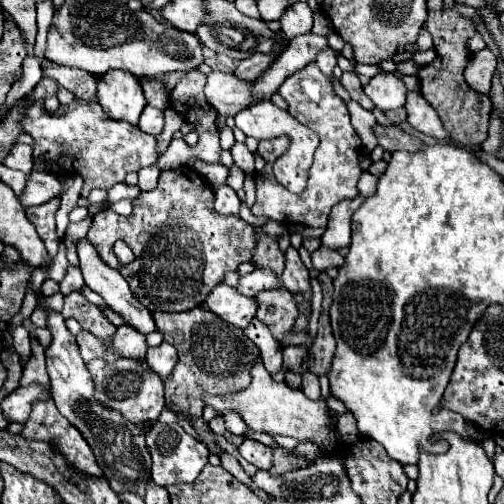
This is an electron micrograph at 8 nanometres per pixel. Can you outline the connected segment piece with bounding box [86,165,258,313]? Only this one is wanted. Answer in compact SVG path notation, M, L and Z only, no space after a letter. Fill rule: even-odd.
M190 165L170 169L160 175L156 189L140 193L132 201L132 217L122 217L112 209L104 209L94 215L94 223L86 237L114 269L116 255L112 245L118 239L130 245L136 259L124 267L118 265L118 271L128 281L134 297L150 313L190 311L206 301L210 291L224 281L226 273L250 261L258 245L254 225L242 217L218 215L212 197L212 187Z

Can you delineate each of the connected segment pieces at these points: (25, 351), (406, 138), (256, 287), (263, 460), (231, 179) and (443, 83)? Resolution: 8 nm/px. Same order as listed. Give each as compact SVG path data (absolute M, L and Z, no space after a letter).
M24 326L16 327L12 330L12 346L20 355L21 359L26 359L31 354L31 343L28 331Z
M376 125L374 133L378 137L378 145L386 151L398 151L398 149L408 149L408 151L418 151L422 149L422 141L404 133L398 125Z
M256 269L240 277L238 291L242 291L248 297L254 297L264 289L278 289L280 285L282 285L282 279L272 269Z
M244 439L244 443L238 449L240 449L240 455L248 463L256 465L258 469L270 469L272 467L272 451L270 451L270 447L262 445L260 441Z
M233 165L230 169L230 175L226 181L227 185L232 187L235 191L238 191L243 188L245 173L236 165Z
M454 5L450 9L442 7L438 11L428 11L426 29L434 39L436 59L430 65L420 67L418 71L420 93L438 111L438 117L444 129L448 131L448 141L480 149L482 143L486 141L486 119L490 117L490 97L474 91L464 79L464 69L472 57L472 51L468 49L466 43L476 33L476 23L470 17L464 17Z

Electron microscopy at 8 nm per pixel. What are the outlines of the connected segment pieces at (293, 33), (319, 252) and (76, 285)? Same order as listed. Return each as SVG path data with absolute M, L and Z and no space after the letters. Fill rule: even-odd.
M294 3L290 5L290 11L280 19L282 23L282 33L288 39L294 39L298 35L306 35L312 31L312 11L306 3Z
M320 247L312 253L312 263L314 263L316 271L324 273L330 267L342 267L346 261L338 251L326 251L324 247Z
M68 267L66 271L66 277L60 281L60 293L62 295L68 295L72 291L80 291L84 287L84 279L82 279L82 273L78 267Z

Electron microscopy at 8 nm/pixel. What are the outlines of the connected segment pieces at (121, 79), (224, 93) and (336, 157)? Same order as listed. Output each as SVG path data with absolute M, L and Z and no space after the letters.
M108 71L98 81L98 103L110 119L138 125L146 99L138 79L126 71Z
M212 71L206 77L206 99L220 115L234 117L250 103L250 95L246 95L246 87L250 87L250 83L242 83L232 73Z
M310 63L310 67L304 67L298 73L290 75L290 79L286 79L282 83L278 93L286 99L290 115L296 117L296 121L300 121L302 125L306 125L320 137L320 145L316 149L314 163L308 171L308 187L300 195L294 195L282 183L278 183L272 173L274 161L288 149L290 137L282 135L282 137L260 141L256 153L260 157L264 157L266 167L260 173L256 173L256 203L252 205L252 213L264 215L282 225L298 223L298 225L324 229L328 223L330 209L336 203L340 203L344 199L354 199L358 195L356 183L362 175L362 167L360 167L362 143L360 143L354 127L350 125L350 113L348 113L346 103L334 93L332 81L314 63Z

